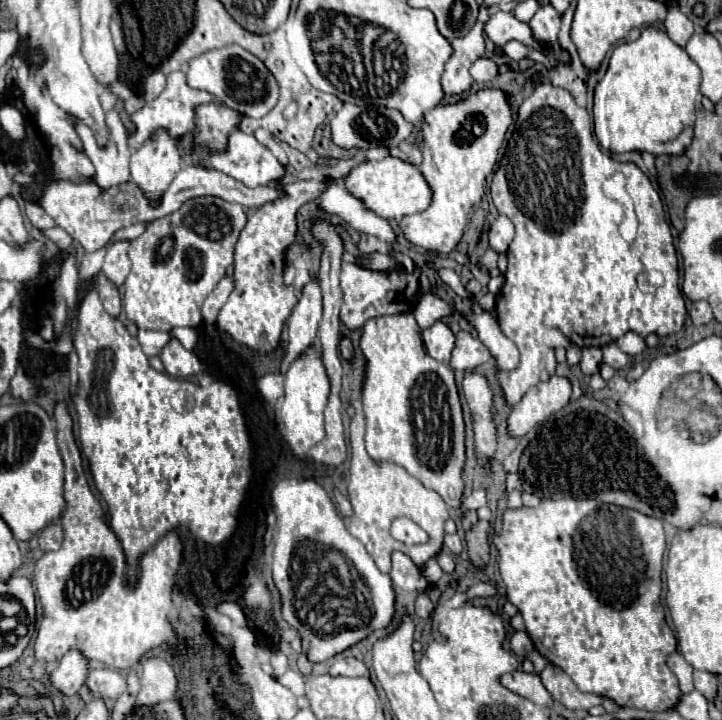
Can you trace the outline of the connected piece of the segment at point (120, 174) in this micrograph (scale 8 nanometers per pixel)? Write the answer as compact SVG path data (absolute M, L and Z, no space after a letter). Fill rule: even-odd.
M114 110L106 114L106 124L110 128L110 144L106 148L96 146L94 134L88 126L78 128L78 134L84 142L84 152L88 154L88 158L92 160L92 164L96 168L94 182L104 190L126 184L130 180L128 142L126 142L124 126Z

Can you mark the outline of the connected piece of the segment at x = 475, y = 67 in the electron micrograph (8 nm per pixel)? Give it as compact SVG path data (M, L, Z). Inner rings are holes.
M478 58L472 66L470 66L470 74L476 82L486 82L490 78L494 78L498 74L498 68L492 60L488 58Z

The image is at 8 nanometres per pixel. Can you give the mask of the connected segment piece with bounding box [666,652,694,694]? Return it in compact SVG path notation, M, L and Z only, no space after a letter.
M678 652L670 654L670 656L666 658L666 664L668 664L668 668L676 674L676 678L678 678L678 682L680 682L682 694L692 692L692 690L694 690L694 686L692 686L692 670L694 670L694 668L692 668Z

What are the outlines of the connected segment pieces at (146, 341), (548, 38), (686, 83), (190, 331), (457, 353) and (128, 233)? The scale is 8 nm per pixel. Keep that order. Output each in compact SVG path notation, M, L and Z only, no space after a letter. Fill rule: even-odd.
M140 330L138 342L146 356L154 356L154 348L162 348L172 340L172 334L168 332L156 332L156 330Z
M542 4L528 26L532 28L532 36L536 36L536 40L556 44L560 32L560 14L550 4Z
M648 26L636 42L616 46L610 66L594 90L594 126L600 146L614 154L682 154L684 148L674 148L672 142L684 128L694 126L700 80L700 68L660 28Z
M174 328L172 334L174 334L174 338L178 338L182 342L184 348L194 350L194 344L198 342L198 330L196 328Z
M458 332L456 336L456 346L452 350L450 358L450 368L460 370L460 372L472 372L480 364L484 364L490 358L488 348L468 332Z
M137 222L125 228L118 230L113 237L111 238L112 241L118 240L134 240L138 238L146 229L146 223Z

